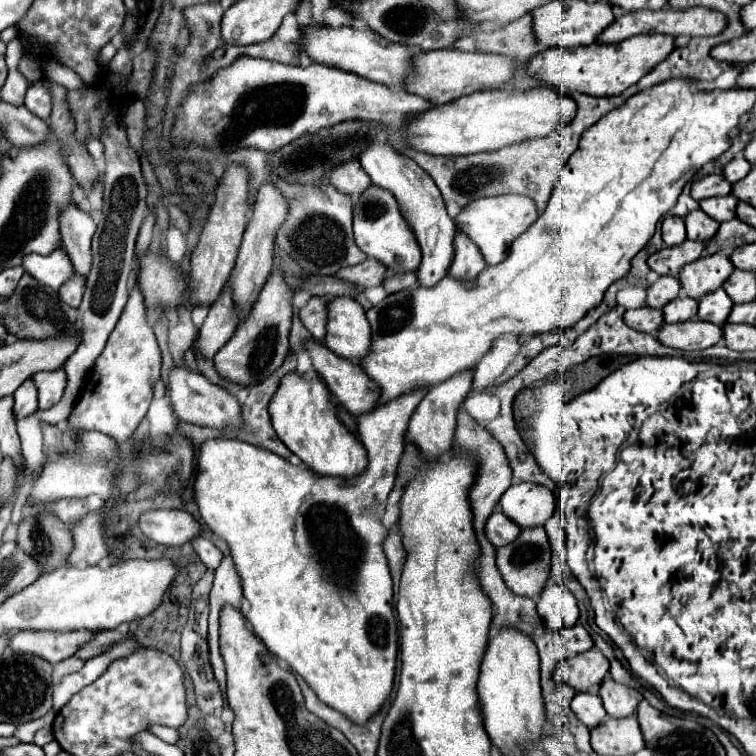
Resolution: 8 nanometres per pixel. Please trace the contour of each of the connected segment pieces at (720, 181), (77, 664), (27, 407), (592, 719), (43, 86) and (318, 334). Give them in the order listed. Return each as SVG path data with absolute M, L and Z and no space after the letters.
M707 175L703 179L697 179L691 187L691 195L693 199L701 201L707 197L717 197L717 195L727 195L731 193L731 183L727 183L727 179L723 179L723 175Z
M69 657L61 663L57 663L55 671L53 671L53 683L59 683L59 679L63 679L63 675L71 675L71 673L79 671L81 667L83 667L83 661L75 659L75 657Z
M31 377L23 381L23 385L13 393L13 397L15 397L13 411L15 411L17 419L27 417L27 415L37 411L37 387L35 387Z
M577 693L571 701L571 709L589 729L597 727L607 717L601 699L595 693Z
M43 79L33 83L26 92L24 106L43 121L51 115L51 91Z
M311 297L309 303L299 311L299 317L303 325L309 329L309 333L317 339L323 341L327 335L327 299L323 297Z

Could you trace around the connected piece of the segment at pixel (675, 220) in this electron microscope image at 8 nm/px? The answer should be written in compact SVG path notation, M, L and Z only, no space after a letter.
M667 217L663 221L663 241L669 247L685 241L685 221L681 217Z

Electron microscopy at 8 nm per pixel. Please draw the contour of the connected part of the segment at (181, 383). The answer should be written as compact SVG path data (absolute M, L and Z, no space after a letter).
M179 367L171 369L169 391L175 415L181 421L195 423L201 427L215 427L219 431L235 431L235 427L239 427L239 403L235 403L235 399L231 399L231 395L223 391L223 387L215 387L215 383L207 381L201 373Z

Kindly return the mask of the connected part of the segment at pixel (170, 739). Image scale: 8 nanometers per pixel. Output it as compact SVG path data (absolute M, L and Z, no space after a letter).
M151 725L151 727L149 727L149 731L151 731L153 735L157 735L159 739L167 741L167 743L177 743L177 739L179 739L177 729L171 729L171 727L163 727L163 725Z

